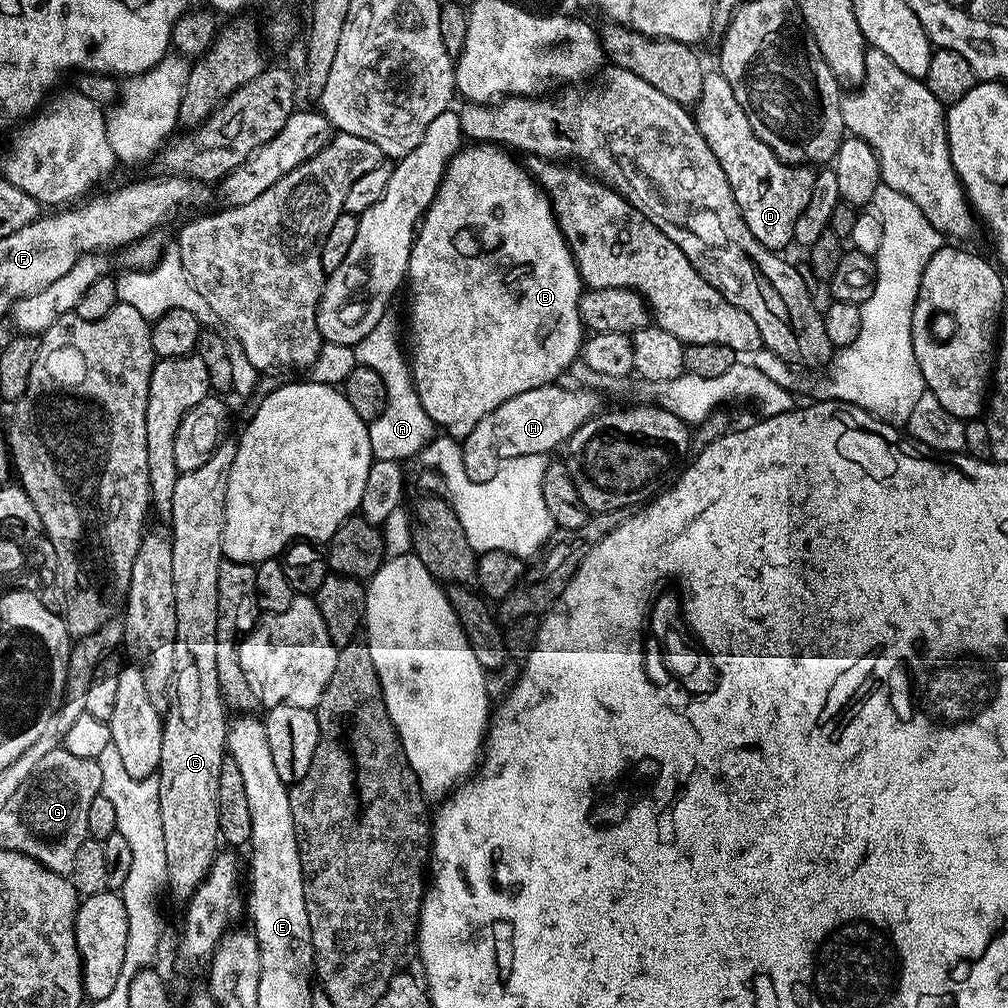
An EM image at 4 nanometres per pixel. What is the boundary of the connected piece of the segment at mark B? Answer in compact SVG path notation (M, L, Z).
M476 142L452 155L440 180L439 190L436 191L422 221L424 244L413 243L412 253L408 259L407 279L410 284L412 280L412 313L408 316L408 332L412 335L412 381L416 385L418 398L421 399L426 414L432 416L437 427L457 440L463 440L471 434L474 426L502 403L522 392L559 381L559 376L575 362L576 358L578 360L586 340L584 320L580 317L580 294L584 291L584 283L568 247L568 240L556 221L549 196L542 188L536 186L529 174L522 170L506 149L488 143L492 142Z

